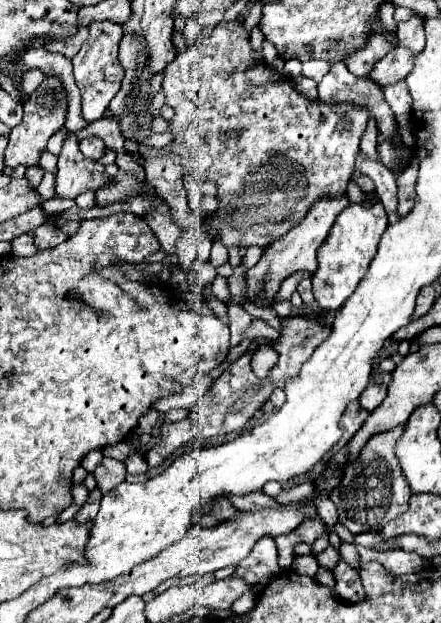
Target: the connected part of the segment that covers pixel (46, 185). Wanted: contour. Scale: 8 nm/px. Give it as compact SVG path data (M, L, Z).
M45 172L45 176L43 176L41 184L37 186L37 192L41 194L41 198L43 198L43 200L49 200L49 198L53 198L53 182L55 182L55 174L51 174L51 172Z

